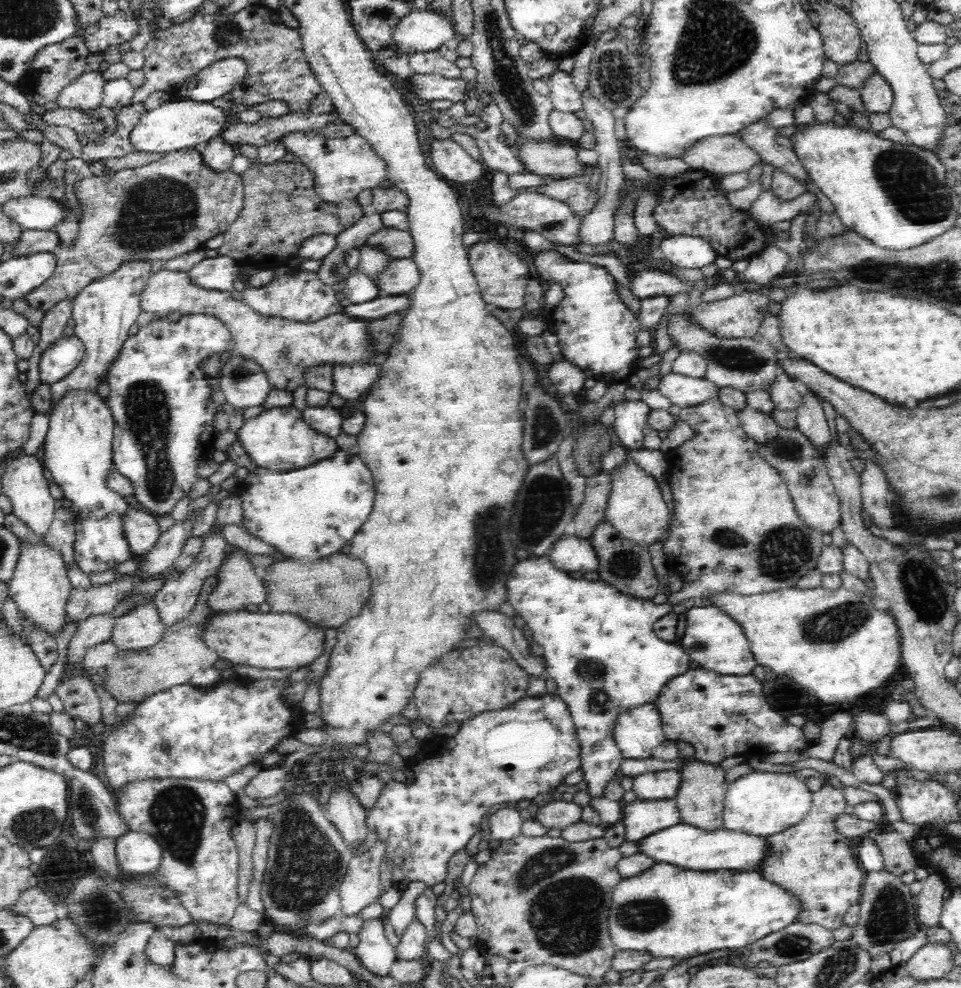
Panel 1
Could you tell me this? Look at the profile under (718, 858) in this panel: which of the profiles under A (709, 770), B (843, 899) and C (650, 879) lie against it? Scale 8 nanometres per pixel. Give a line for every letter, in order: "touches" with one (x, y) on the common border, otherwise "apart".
A: touches (700, 827)
B: touches (769, 853)
C: touches (705, 870)

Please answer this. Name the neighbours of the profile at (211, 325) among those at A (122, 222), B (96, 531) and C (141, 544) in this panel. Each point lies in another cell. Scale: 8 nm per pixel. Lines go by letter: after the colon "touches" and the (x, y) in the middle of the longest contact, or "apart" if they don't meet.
A: apart
B: touches (112, 432)
C: touches (151, 514)

